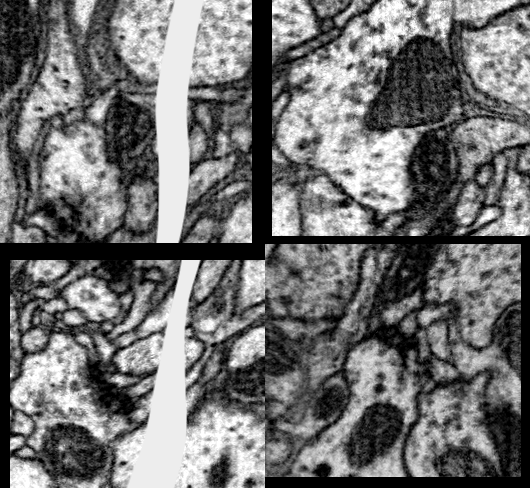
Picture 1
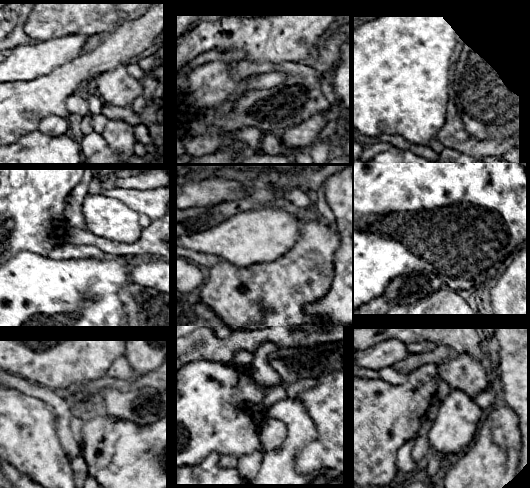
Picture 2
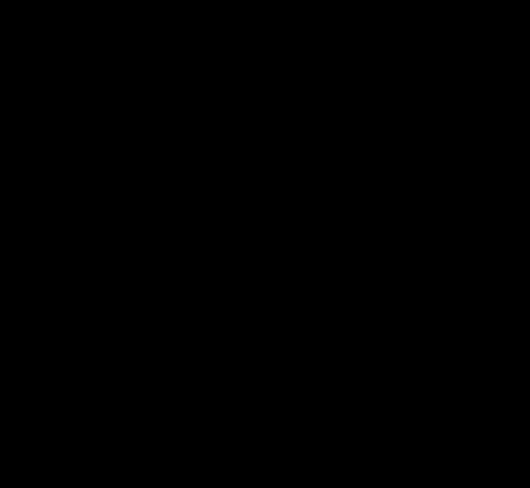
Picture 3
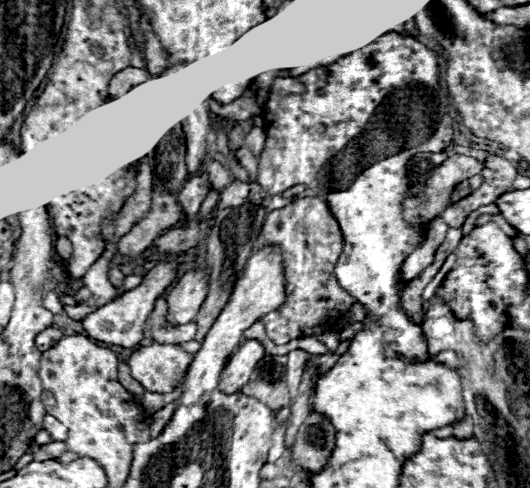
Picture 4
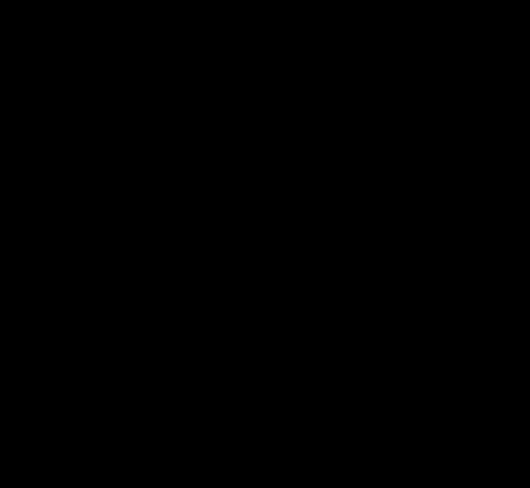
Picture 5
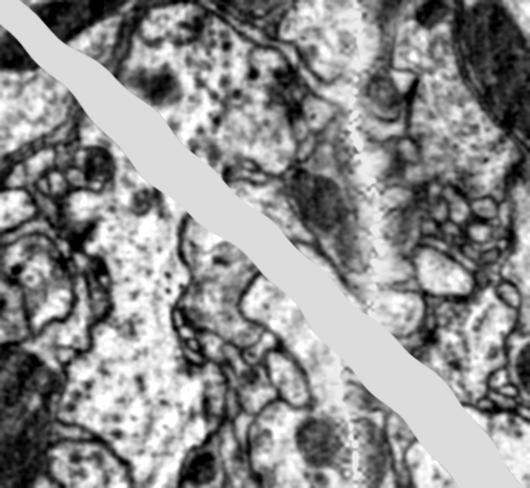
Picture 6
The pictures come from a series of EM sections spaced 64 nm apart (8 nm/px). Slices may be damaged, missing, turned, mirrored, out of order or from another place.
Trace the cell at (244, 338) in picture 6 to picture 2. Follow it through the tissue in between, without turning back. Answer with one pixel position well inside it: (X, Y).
(266, 299)

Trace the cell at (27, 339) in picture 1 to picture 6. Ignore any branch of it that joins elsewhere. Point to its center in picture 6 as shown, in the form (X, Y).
(507, 291)

